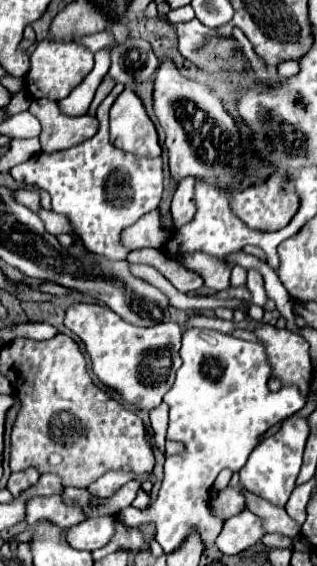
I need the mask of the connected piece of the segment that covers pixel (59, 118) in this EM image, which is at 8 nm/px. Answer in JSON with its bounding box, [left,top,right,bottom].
[29,99,99,153]

